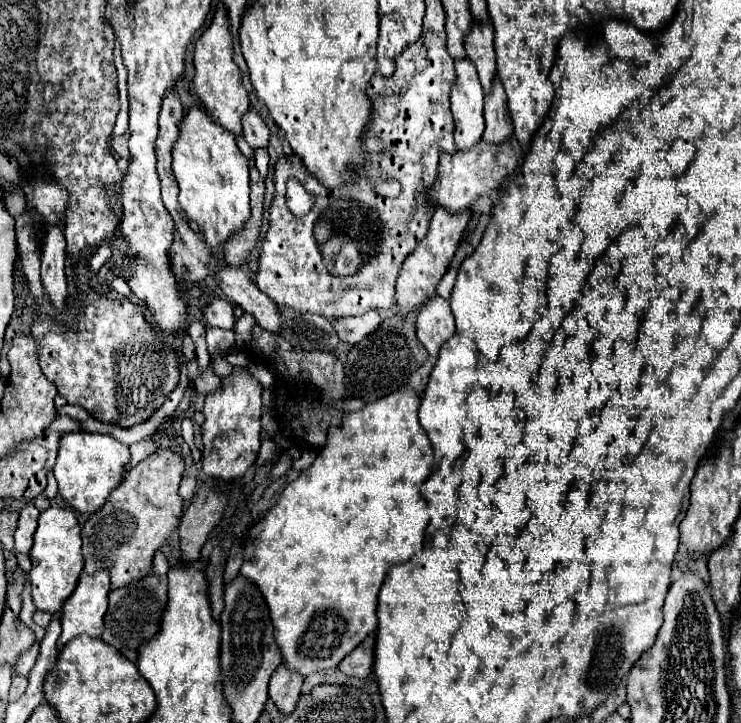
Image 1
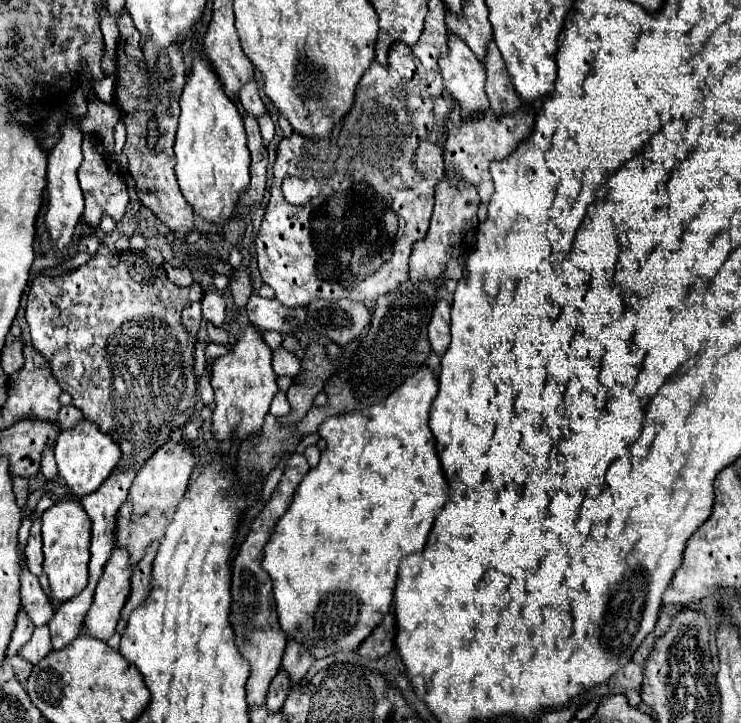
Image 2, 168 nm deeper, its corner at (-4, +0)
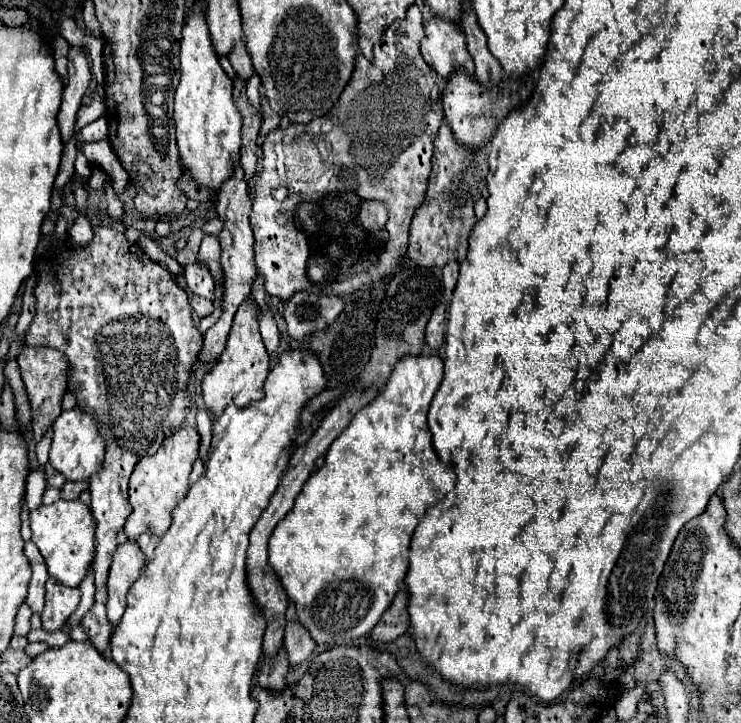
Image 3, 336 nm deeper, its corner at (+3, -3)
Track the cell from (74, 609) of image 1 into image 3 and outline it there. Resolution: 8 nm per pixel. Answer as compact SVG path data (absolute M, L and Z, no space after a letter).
M137 542L117 546L107 576L107 620L117 626L125 612L125 596L145 566L145 556Z

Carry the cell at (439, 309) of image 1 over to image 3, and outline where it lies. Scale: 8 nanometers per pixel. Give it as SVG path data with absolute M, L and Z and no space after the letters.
M439 304L427 322L425 342L431 350L437 350L443 344L443 336L445 336L445 306Z

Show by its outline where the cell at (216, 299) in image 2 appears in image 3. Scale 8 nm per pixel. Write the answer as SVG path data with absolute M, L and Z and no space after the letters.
M197 294L191 296L191 308L193 308L193 310L197 312L197 316L201 316L201 318L213 312L211 300L209 300L209 298L203 298L203 296L197 296Z

